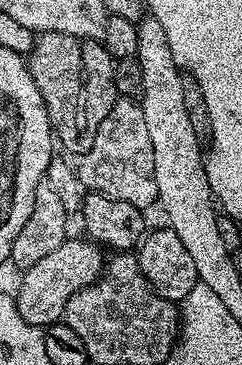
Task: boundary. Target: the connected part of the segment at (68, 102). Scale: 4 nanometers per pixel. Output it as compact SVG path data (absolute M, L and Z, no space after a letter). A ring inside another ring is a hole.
M53 32L42 33L35 41L35 48L29 55L29 65L44 105L47 107L51 119L53 132L63 132L63 118L77 118L79 104L91 102L91 76L89 64L91 60L113 58L112 53L100 43L84 41L76 36L61 36Z

